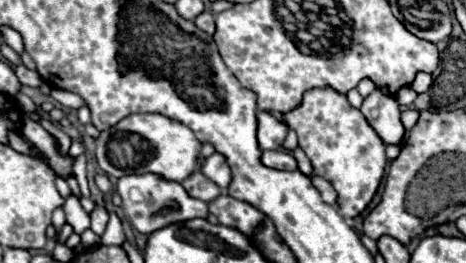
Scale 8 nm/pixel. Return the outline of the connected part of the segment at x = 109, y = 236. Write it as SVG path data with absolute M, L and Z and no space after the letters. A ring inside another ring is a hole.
M110 213L108 227L106 227L106 231L104 231L104 235L100 239L102 239L104 245L122 245L122 241L126 239L124 231L122 231L122 223L114 213Z

